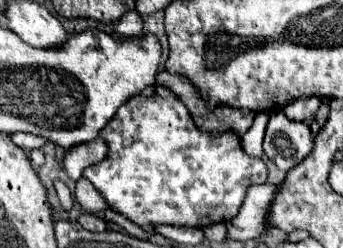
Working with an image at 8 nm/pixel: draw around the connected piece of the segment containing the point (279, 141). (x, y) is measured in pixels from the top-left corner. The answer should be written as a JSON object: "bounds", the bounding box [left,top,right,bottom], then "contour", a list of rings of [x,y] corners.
{"bounds":[264,111,314,171],"contour":[[[282,111],[270,115],[264,137],[264,153],[280,171],[288,171],[302,163],[312,147],[314,135],[306,123],[290,121]]]}

